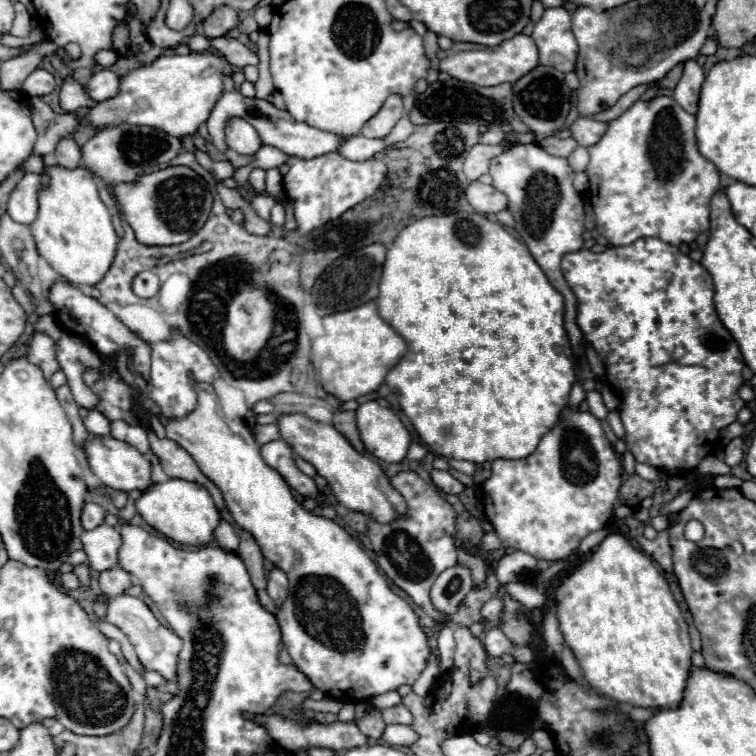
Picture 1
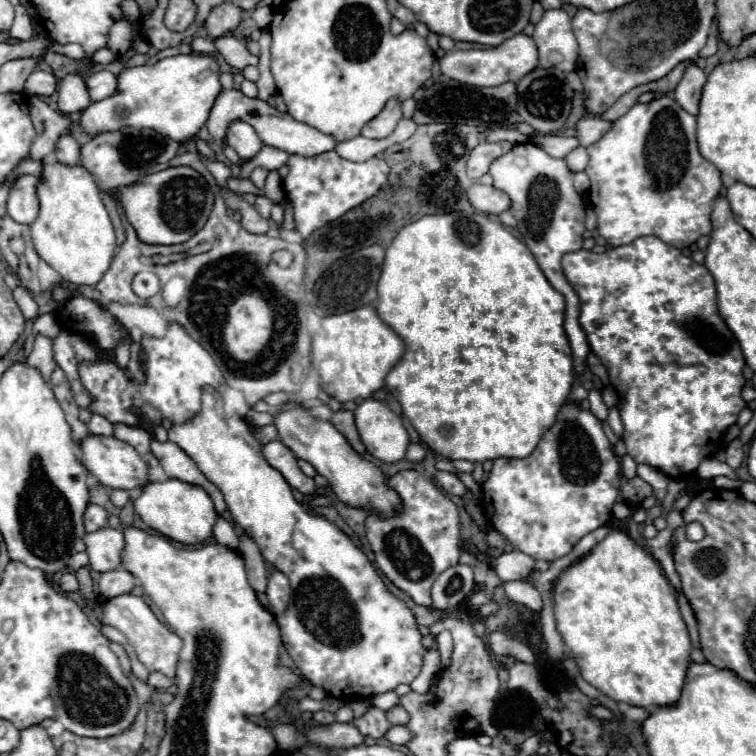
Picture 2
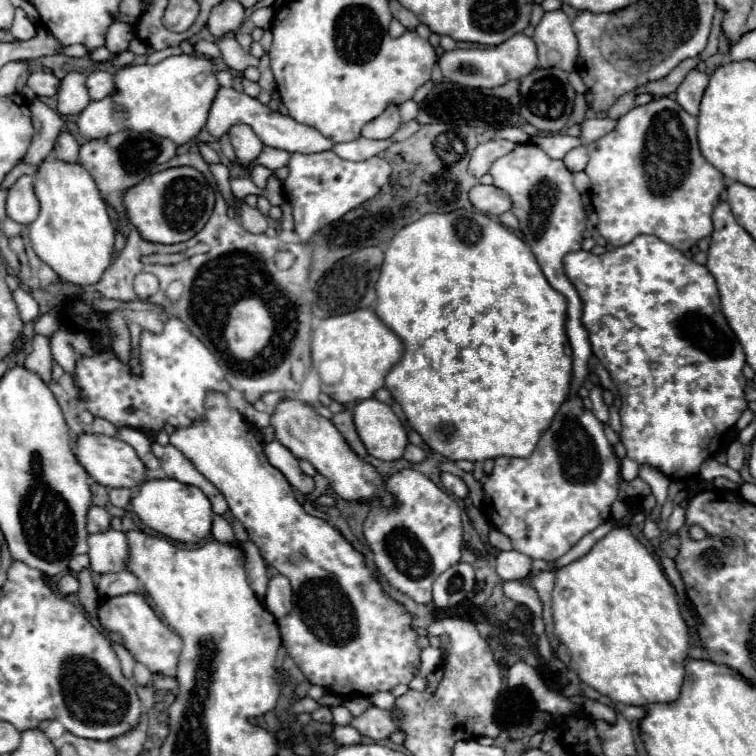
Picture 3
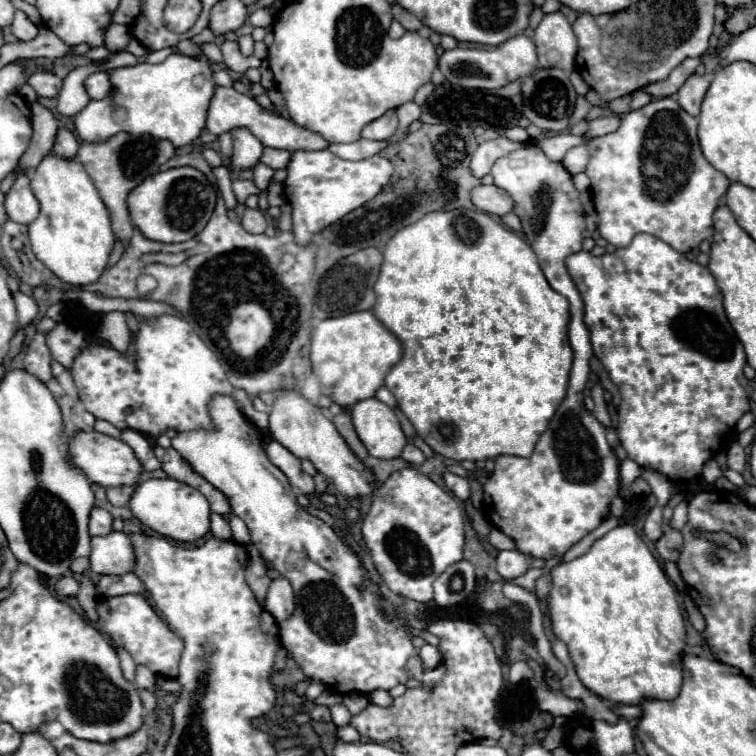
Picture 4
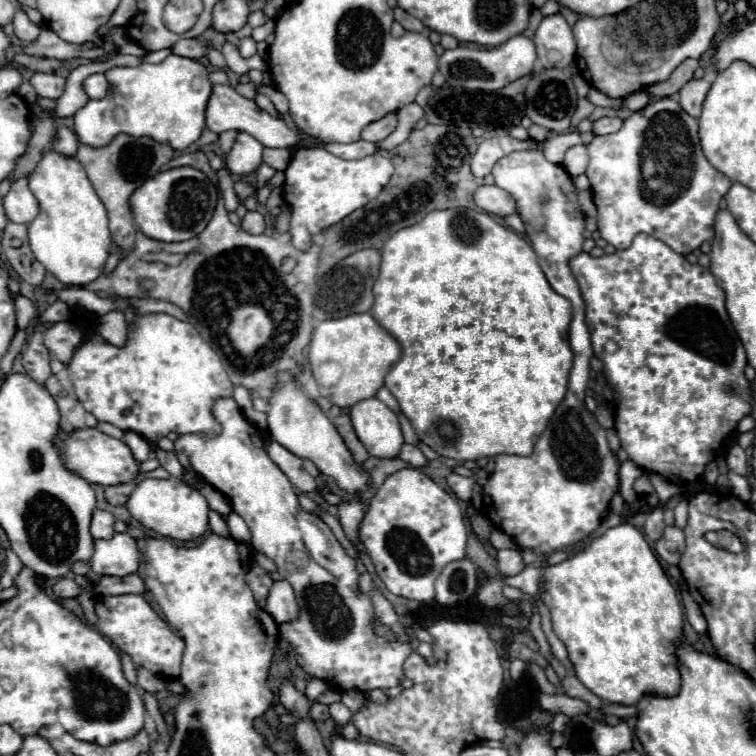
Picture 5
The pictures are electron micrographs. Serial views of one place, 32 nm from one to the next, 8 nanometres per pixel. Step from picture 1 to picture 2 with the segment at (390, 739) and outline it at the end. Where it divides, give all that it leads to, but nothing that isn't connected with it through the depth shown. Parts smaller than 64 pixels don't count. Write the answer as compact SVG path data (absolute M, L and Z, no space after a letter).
M392 726L388 728L386 736L384 736L390 744L396 744L396 746L402 746L402 744L408 744L412 740L412 732L406 728L406 726Z

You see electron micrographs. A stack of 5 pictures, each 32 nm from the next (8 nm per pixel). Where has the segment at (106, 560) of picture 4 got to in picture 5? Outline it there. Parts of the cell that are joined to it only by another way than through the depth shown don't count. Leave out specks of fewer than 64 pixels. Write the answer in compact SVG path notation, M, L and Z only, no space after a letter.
M114 534L112 538L94 540L90 568L98 576L128 576L140 564L140 552L130 534Z

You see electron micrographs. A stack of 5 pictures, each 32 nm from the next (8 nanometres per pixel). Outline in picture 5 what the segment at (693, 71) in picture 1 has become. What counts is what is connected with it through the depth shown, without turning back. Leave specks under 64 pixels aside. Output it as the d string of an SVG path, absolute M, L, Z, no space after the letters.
M692 78L688 80L682 88L680 88L680 106L694 118L700 116L702 112L702 104L704 104L704 96L708 94L710 82L708 78Z

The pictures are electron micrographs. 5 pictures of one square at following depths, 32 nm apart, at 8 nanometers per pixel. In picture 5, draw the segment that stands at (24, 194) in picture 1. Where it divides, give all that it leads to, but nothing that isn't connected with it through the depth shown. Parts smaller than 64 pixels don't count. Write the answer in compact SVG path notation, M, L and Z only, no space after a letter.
M28 178L12 182L10 192L4 196L4 210L10 222L30 224L38 216L38 200L28 188Z

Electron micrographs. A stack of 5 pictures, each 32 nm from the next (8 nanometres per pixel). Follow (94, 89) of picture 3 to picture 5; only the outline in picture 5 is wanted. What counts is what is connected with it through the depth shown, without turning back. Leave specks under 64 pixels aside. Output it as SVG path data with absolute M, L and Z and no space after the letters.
M92 74L92 76L88 76L84 80L84 90L94 100L104 98L106 92L108 92L108 80L106 80L106 76L104 74Z

